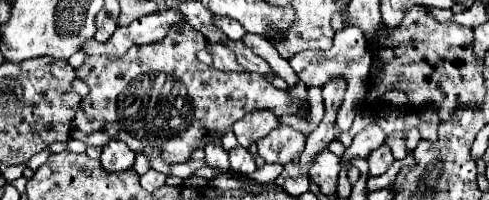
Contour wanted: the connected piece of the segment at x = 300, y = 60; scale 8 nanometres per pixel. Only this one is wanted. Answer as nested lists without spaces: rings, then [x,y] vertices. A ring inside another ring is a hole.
[[[346,26],[342,32],[336,34],[334,46],[330,50],[304,50],[304,52],[292,56],[288,62],[294,68],[294,72],[298,74],[298,78],[307,87],[322,88],[332,76],[344,76],[346,78],[348,90],[346,90],[344,102],[342,102],[342,106],[338,110],[338,120],[336,122],[338,122],[340,130],[348,132],[352,122],[354,122],[356,112],[364,104],[364,98],[366,98],[366,92],[368,92],[368,80],[370,80],[368,70],[370,70],[370,64],[372,64],[372,54],[370,54],[370,48],[366,46],[366,40],[362,38],[362,32],[354,30],[352,26]]]

